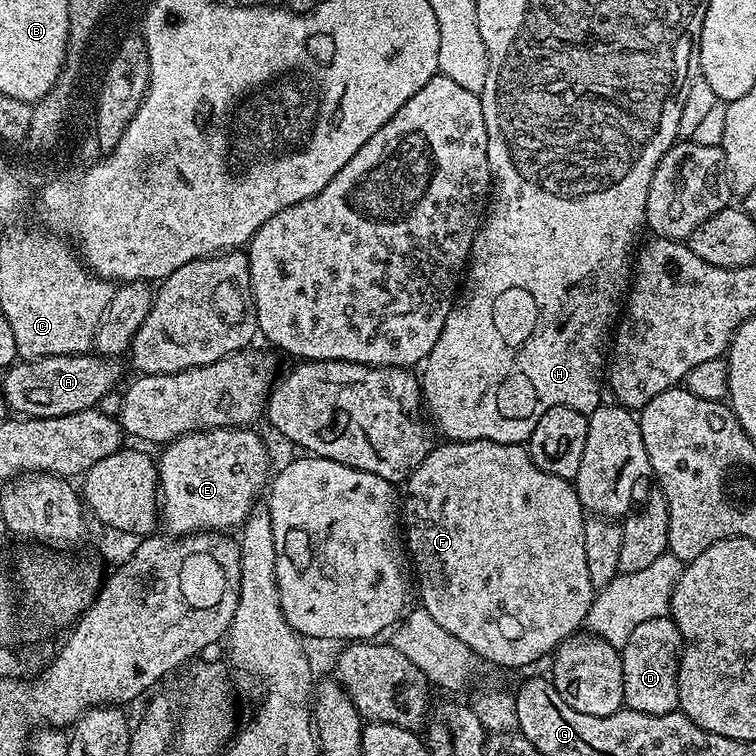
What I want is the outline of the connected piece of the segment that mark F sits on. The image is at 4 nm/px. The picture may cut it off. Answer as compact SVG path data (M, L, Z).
M453 440L451 442L440 442L433 447L431 454L421 462L418 467L413 470L412 477L406 481L406 489L408 493L402 496L402 528L406 533L406 552L410 557L410 564L416 567L416 576L414 572L414 580L420 583L420 600L419 603L428 611L430 618L434 618L434 622L438 622L438 626L442 626L442 630L450 630L450 634L454 634L454 638L458 638L458 642L466 642L466 646L470 646L473 656L481 661L489 660L492 664L497 664L500 668L524 668L527 664L532 664L535 660L540 660L555 652L560 643L568 636L575 636L577 632L585 627L588 619L588 611L592 605L594 589L590 582L590 574L586 570L586 534L584 533L584 521L586 513L580 504L580 499L576 493L573 481L563 480L554 474L546 474L546 470L538 470L538 466L534 466L534 462L530 458L527 447L524 444L503 444L502 442L490 442L489 440Z

